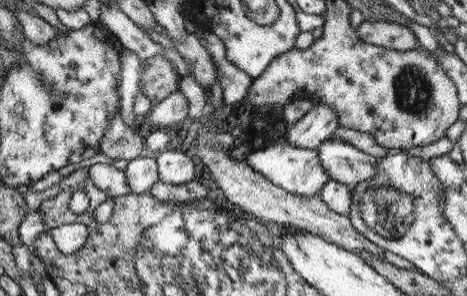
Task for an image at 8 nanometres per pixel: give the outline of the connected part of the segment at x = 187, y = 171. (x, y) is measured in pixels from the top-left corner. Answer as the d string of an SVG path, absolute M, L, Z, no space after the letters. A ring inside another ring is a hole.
M165 150L155 155L158 180L163 184L179 186L187 184L194 178L195 170L190 153Z

